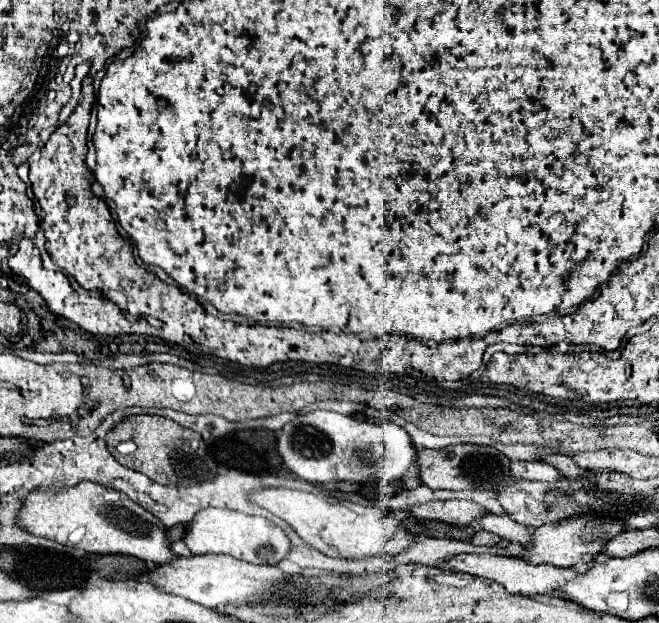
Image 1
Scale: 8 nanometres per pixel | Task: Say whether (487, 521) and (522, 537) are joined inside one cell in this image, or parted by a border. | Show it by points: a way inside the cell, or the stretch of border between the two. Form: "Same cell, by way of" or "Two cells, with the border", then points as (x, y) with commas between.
Same cell, by way of (505, 529)

